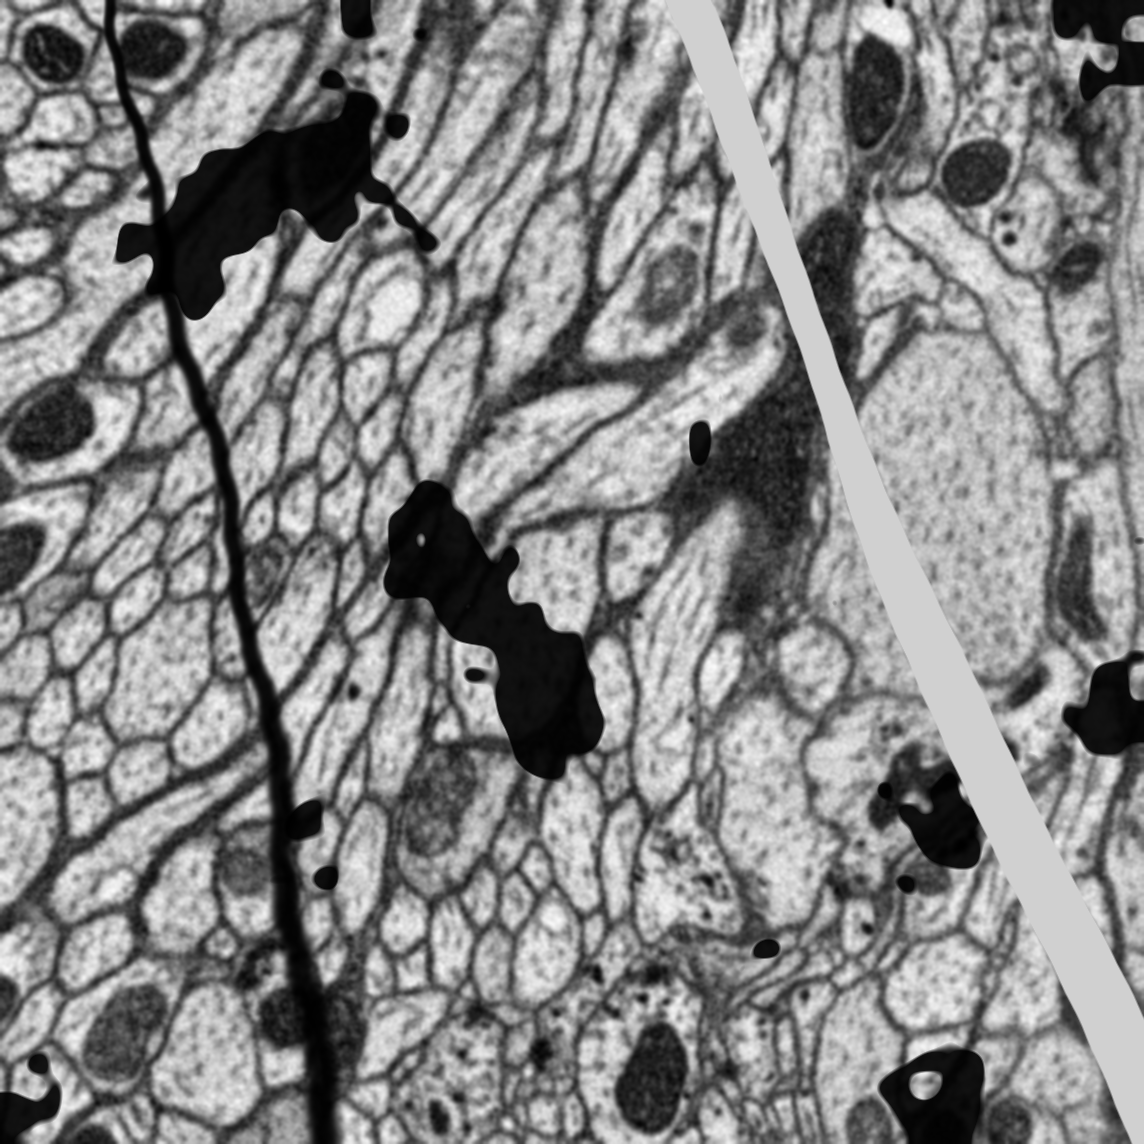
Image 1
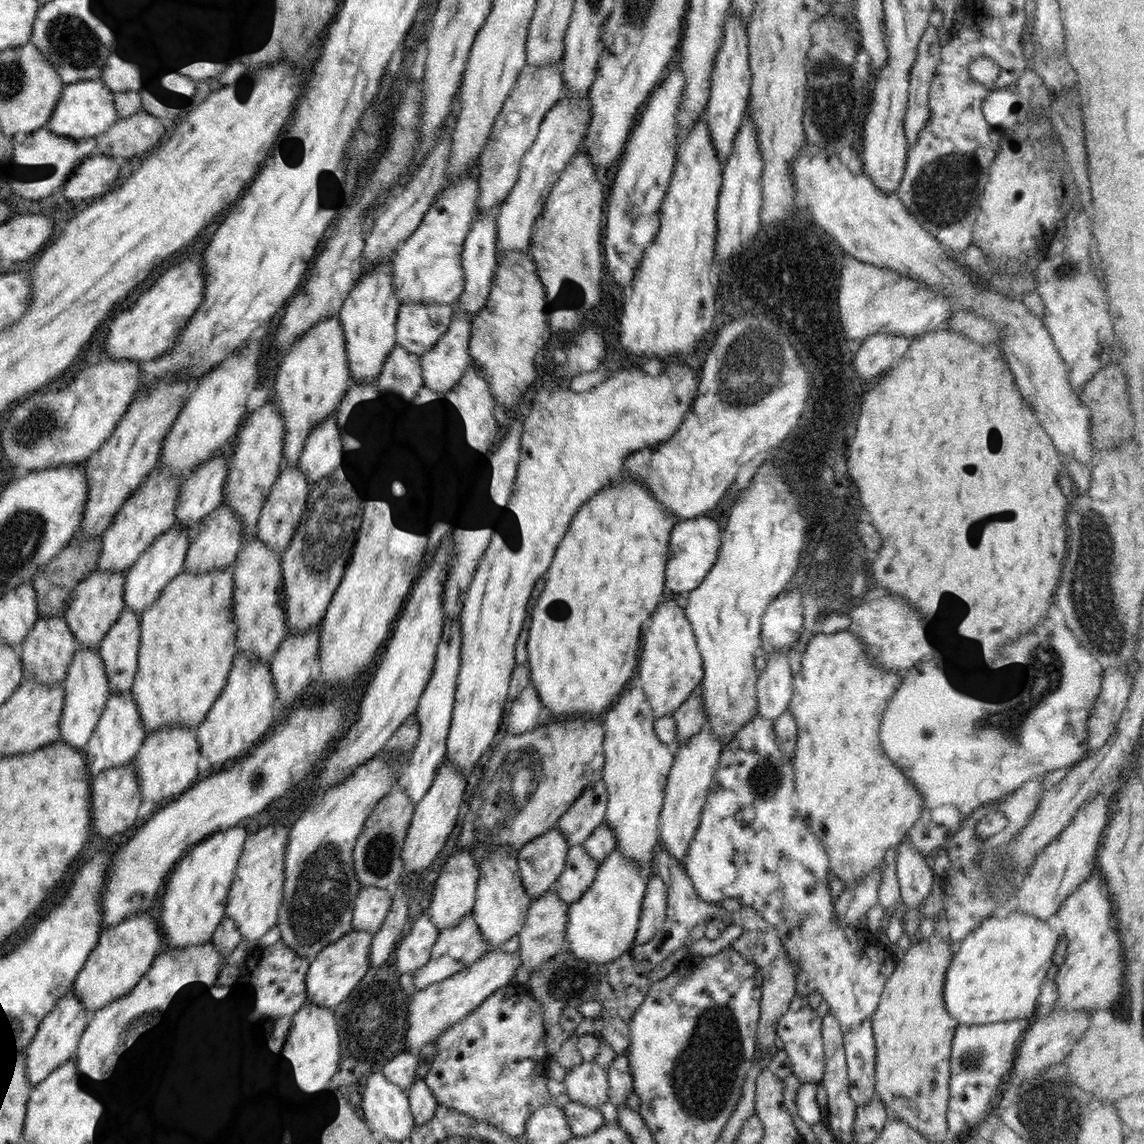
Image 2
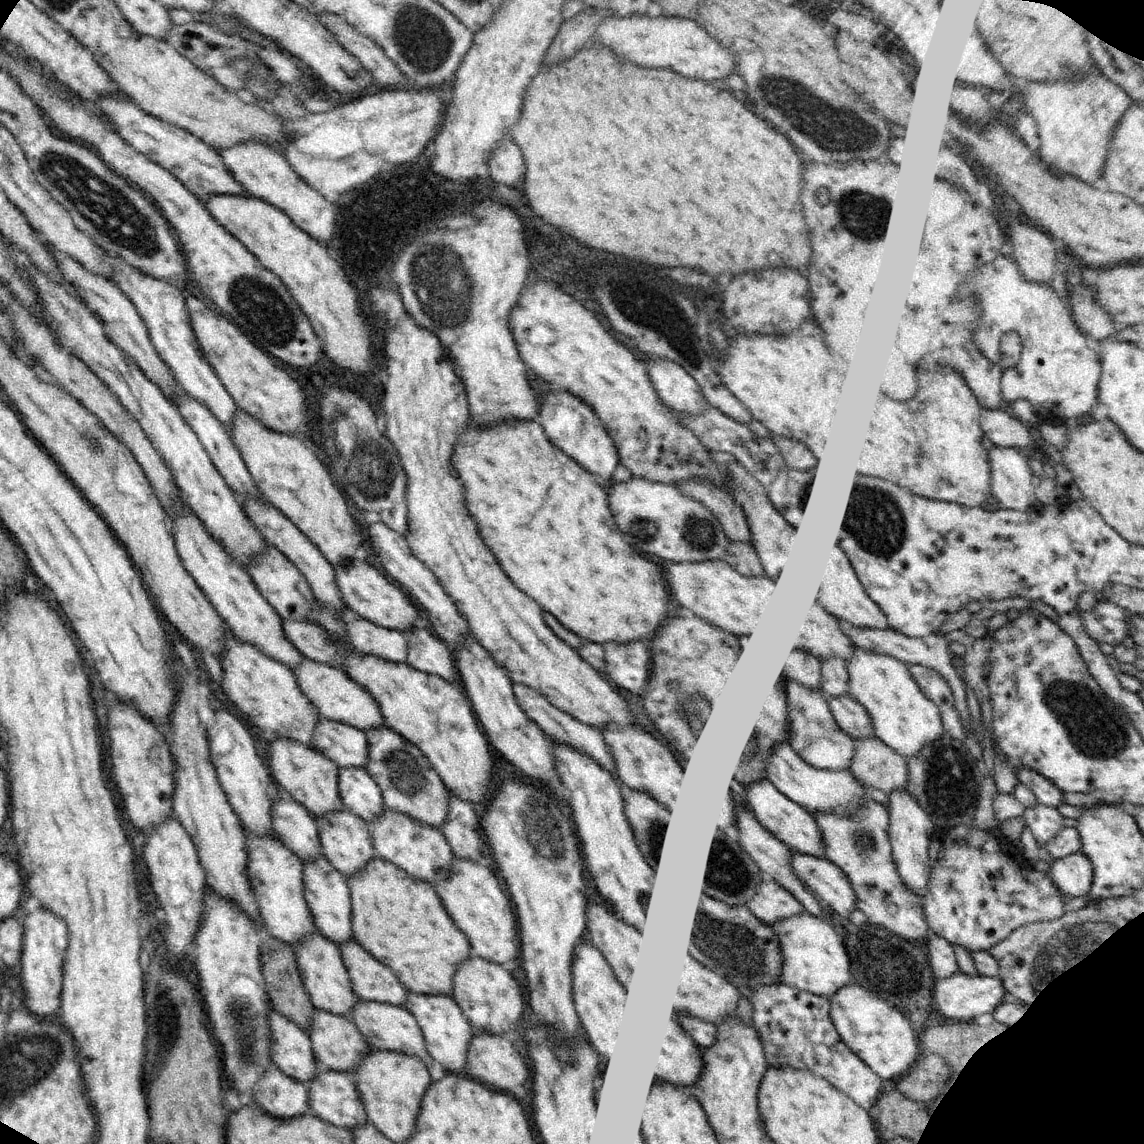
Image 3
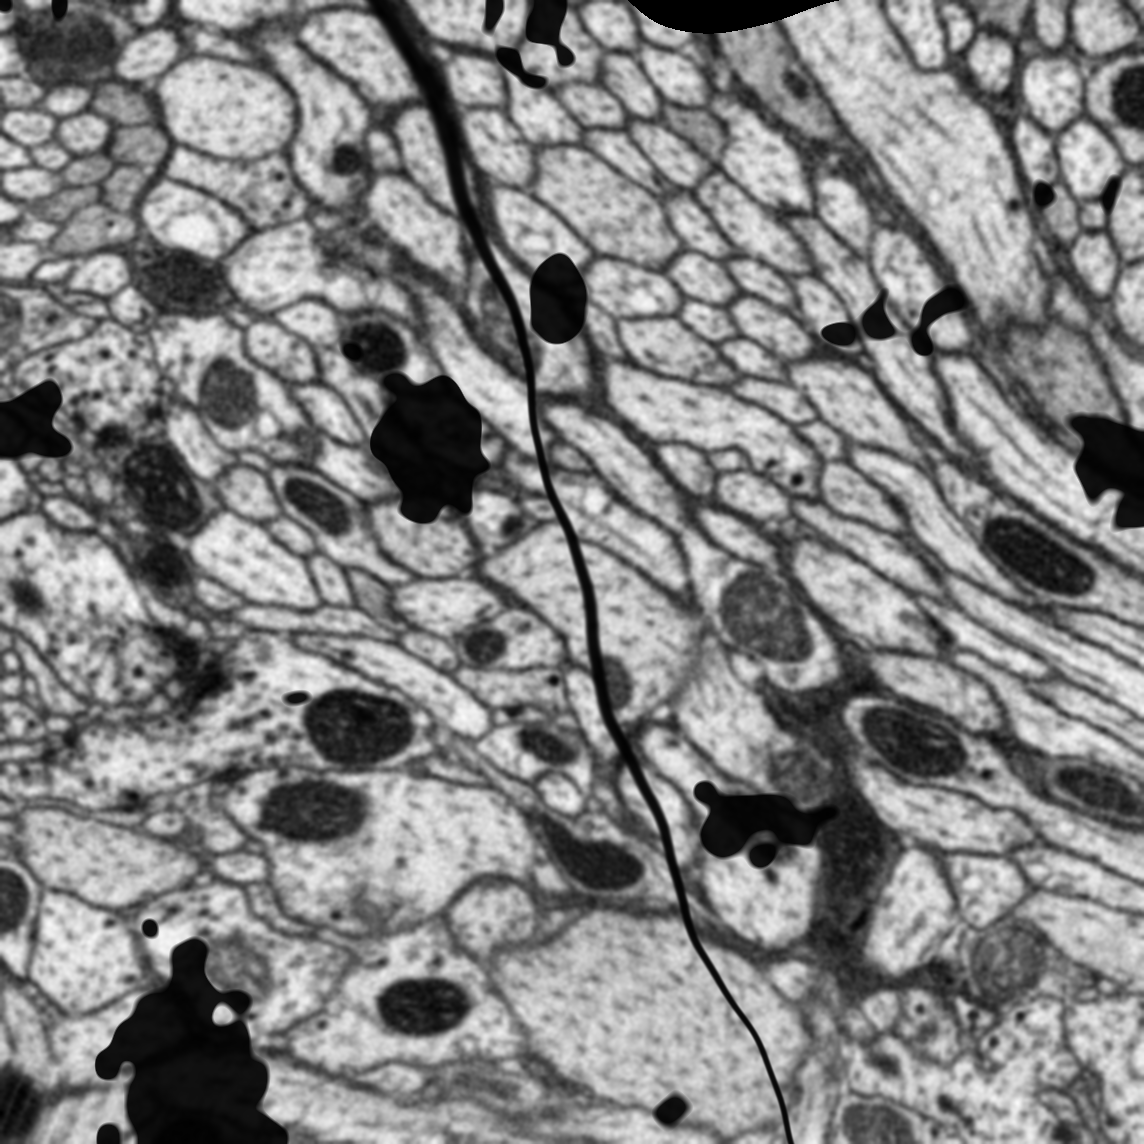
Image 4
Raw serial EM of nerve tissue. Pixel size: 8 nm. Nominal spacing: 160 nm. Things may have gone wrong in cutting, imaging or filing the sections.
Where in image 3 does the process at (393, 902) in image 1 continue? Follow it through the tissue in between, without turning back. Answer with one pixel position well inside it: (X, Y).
(796, 827)

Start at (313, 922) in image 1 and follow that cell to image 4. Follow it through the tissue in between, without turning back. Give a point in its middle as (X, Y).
(316, 324)

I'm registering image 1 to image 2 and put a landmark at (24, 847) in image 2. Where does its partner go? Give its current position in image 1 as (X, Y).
(5, 831)

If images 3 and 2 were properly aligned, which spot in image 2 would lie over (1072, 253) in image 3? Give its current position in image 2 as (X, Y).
(1106, 828)

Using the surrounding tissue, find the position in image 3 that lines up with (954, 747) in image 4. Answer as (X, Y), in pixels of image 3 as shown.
(231, 286)

